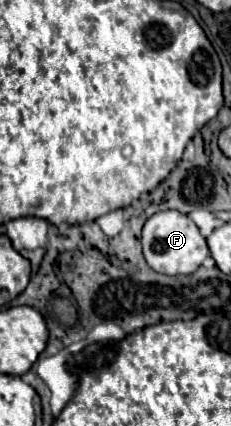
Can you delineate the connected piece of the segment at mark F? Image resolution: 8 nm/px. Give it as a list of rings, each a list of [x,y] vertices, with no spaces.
[[[165,210],[165,212],[153,214],[143,226],[141,244],[143,244],[143,256],[145,256],[147,264],[155,272],[167,274],[167,276],[179,276],[179,274],[195,272],[195,268],[199,268],[201,262],[209,254],[207,242],[201,236],[195,222],[191,218],[187,218],[185,214],[175,212],[175,210]]]

